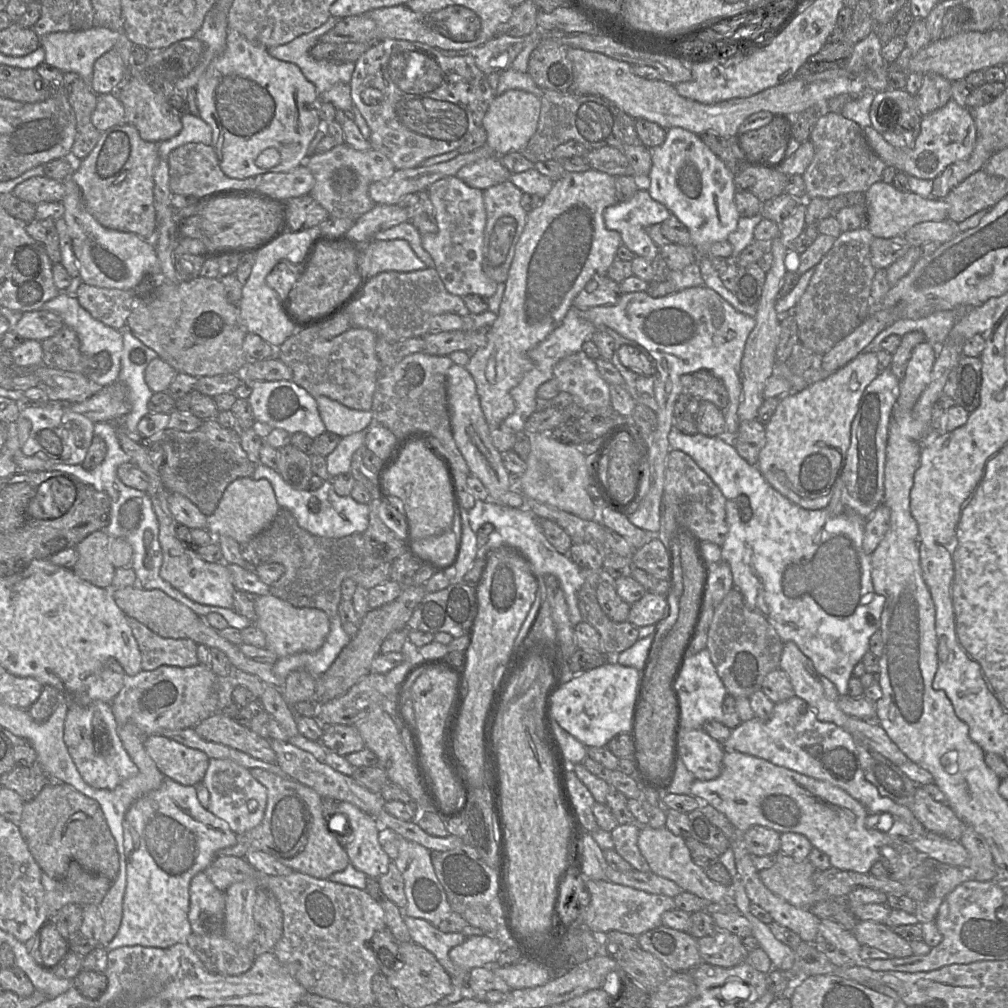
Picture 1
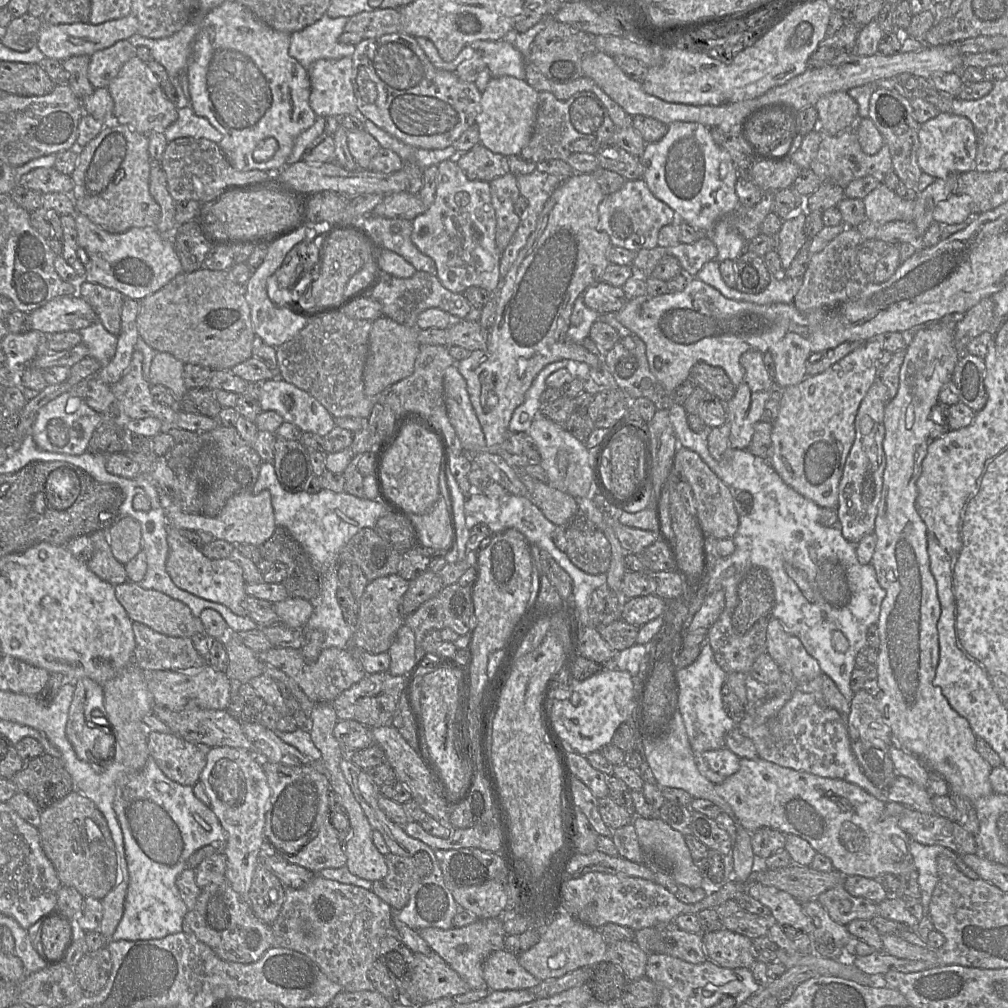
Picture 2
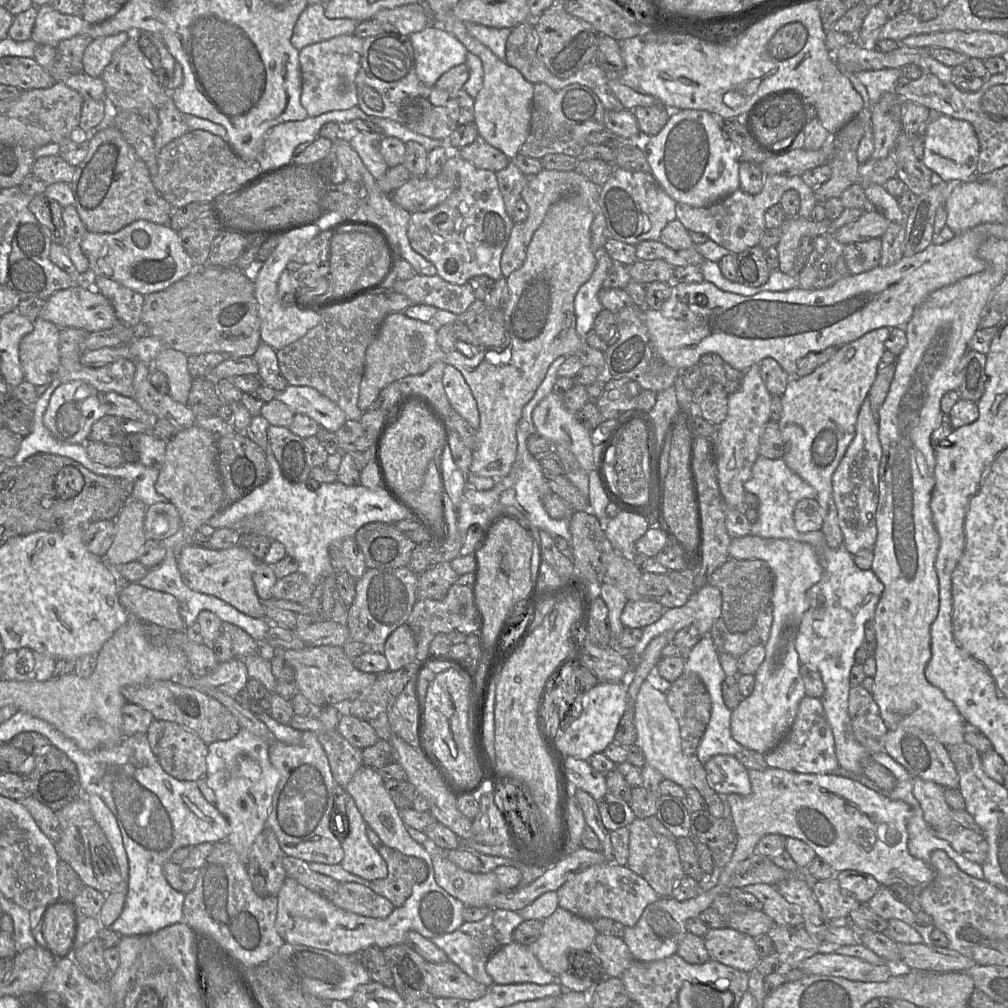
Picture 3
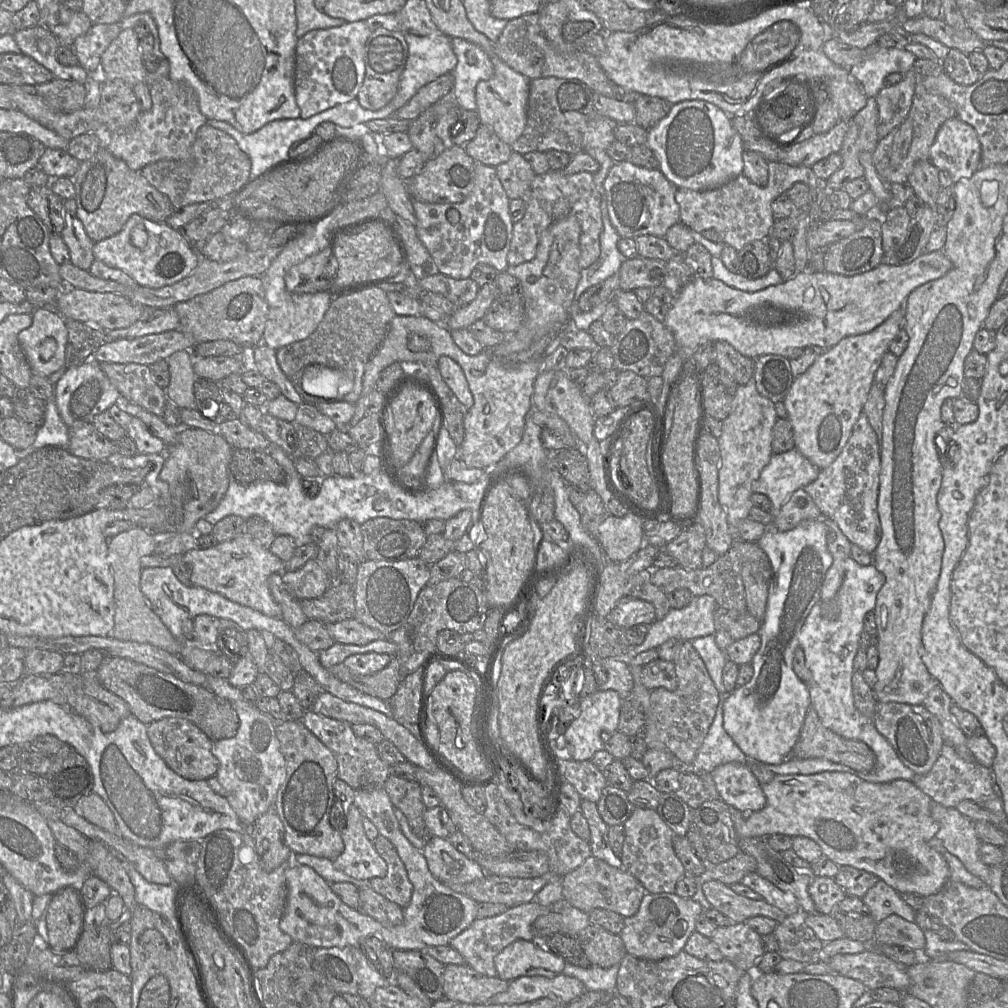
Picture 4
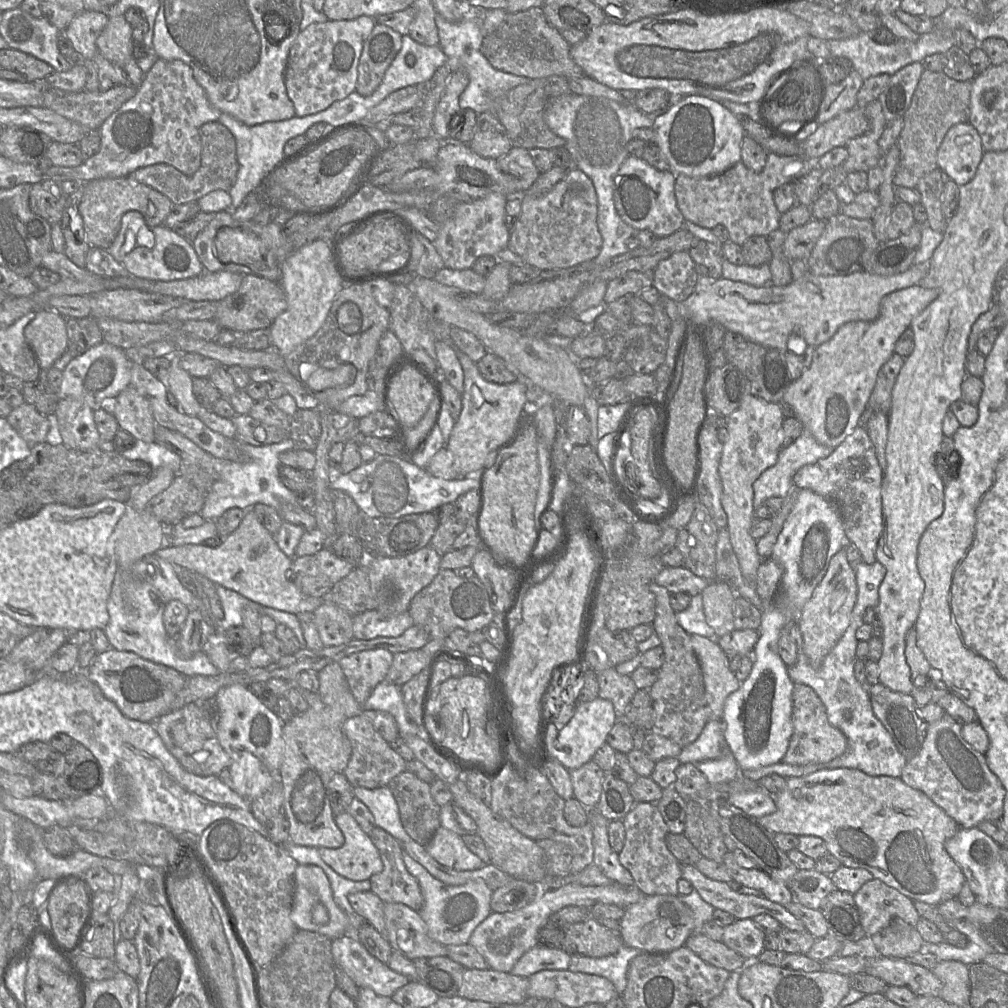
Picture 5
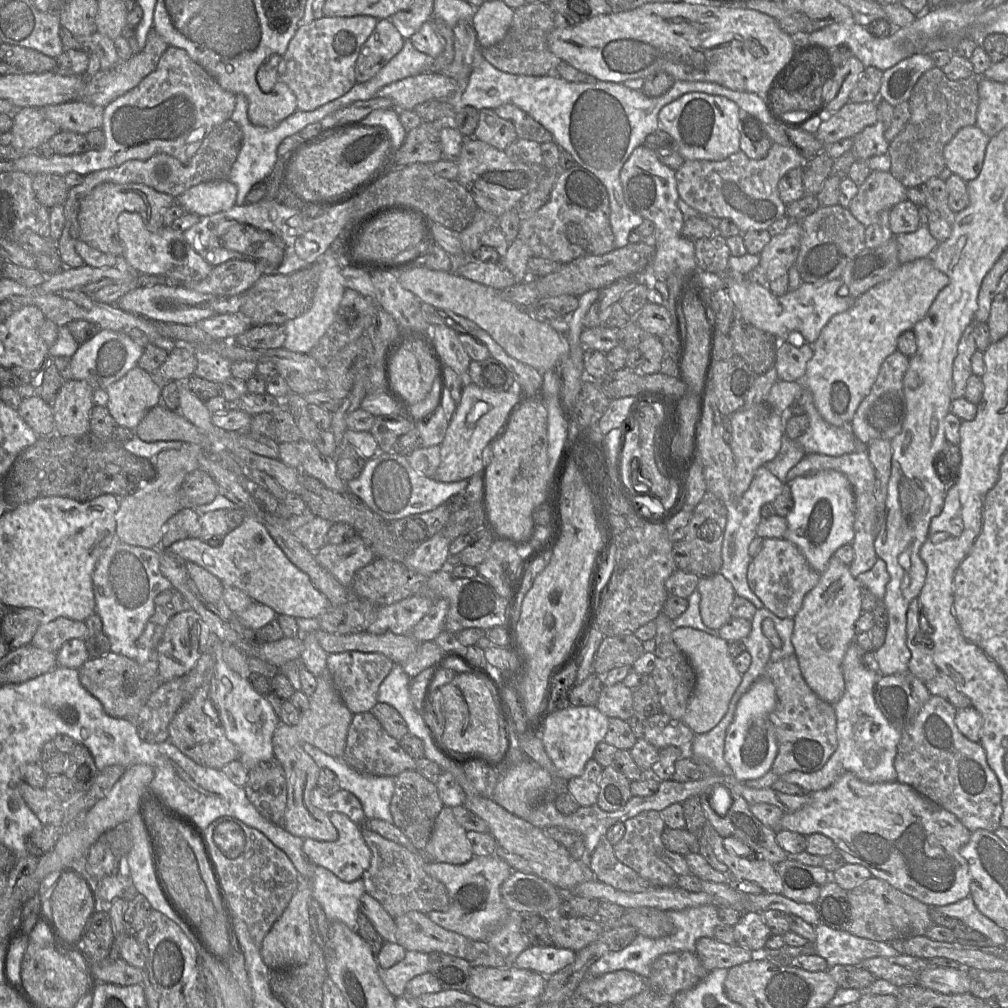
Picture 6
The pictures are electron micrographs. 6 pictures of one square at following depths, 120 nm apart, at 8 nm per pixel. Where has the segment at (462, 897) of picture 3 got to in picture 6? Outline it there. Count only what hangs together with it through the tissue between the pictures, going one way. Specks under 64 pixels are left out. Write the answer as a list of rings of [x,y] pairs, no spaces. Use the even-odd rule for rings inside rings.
[[[451,807],[438,814],[431,837],[423,850],[426,860],[465,864],[475,855],[467,831],[456,821]]]

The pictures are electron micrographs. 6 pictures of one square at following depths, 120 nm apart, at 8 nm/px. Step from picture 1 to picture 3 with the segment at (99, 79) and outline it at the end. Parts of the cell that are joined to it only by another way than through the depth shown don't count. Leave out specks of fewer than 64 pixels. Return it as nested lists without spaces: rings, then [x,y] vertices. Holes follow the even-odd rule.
[[[120,32],[115,35],[93,39],[83,54],[83,72],[92,77],[101,77],[104,68],[111,61],[114,53],[125,44],[129,36],[130,33]]]

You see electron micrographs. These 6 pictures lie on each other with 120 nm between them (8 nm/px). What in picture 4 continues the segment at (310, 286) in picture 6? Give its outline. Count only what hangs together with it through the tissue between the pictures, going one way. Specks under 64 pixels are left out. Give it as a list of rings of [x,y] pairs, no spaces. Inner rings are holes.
[[[261,276],[229,281],[207,293],[179,302],[173,308],[179,317],[179,326],[175,330],[189,334],[196,343],[230,340],[246,351],[262,343],[269,310]]]

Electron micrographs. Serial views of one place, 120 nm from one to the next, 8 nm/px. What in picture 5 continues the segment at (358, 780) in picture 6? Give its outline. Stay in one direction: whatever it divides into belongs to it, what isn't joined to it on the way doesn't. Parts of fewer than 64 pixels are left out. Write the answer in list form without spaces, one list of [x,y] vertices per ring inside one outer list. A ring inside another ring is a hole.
[[[388,786],[375,789],[353,787],[353,794],[373,814],[376,827],[384,829],[400,843],[414,841],[402,825],[398,805]]]

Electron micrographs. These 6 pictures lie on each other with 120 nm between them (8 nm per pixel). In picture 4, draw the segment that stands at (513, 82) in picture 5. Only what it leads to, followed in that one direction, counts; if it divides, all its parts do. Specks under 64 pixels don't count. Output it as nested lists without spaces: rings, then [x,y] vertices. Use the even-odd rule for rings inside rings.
[[[452,38],[451,43],[458,60],[452,71],[453,93],[462,109],[476,111],[476,86],[492,77],[493,64],[485,51],[474,44],[461,38]]]

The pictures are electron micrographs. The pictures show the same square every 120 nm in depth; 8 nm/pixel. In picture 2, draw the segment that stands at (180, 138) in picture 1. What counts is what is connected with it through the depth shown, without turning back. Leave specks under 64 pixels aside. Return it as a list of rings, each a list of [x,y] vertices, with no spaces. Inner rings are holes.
[[[190,106],[178,109],[178,118],[164,131],[168,142],[182,137],[205,138],[217,144],[222,134],[204,117],[195,114]]]

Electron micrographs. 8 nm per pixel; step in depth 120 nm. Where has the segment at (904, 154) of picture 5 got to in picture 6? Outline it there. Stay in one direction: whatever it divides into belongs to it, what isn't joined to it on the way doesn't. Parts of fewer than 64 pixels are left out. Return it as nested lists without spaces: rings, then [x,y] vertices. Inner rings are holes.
[[[933,67],[917,81],[909,98],[911,117],[905,128],[890,142],[890,173],[906,188],[926,183],[946,167],[943,151],[946,144],[963,127],[976,124],[978,79],[972,75],[957,81],[949,80],[941,69]]]

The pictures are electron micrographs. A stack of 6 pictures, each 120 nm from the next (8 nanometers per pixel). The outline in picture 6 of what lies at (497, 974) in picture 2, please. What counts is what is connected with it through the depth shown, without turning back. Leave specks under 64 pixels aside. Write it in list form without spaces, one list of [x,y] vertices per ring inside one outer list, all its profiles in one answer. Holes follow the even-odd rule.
[[[555,945],[529,946],[518,956],[514,966],[549,977],[572,964],[576,958],[576,953],[571,949]]]

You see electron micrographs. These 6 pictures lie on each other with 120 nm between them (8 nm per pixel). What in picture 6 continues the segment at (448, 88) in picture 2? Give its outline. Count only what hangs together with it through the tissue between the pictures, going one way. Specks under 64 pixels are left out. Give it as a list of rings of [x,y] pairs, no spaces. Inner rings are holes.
[[[379,19],[373,32],[362,45],[355,66],[359,83],[373,78],[403,48],[405,39],[392,21]]]

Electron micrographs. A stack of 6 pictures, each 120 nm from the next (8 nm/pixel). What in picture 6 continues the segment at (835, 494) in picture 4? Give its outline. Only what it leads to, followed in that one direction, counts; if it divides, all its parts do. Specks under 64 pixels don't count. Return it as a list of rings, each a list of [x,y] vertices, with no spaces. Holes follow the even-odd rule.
[[[867,446],[858,447],[853,452],[841,456],[806,454],[797,465],[789,470],[786,480],[789,482],[796,477],[810,476],[824,470],[835,470],[843,473],[849,480],[855,496],[855,536],[852,542],[855,556],[849,565],[849,571],[854,578],[857,578],[860,574],[869,571],[878,558],[874,547],[875,539],[879,533],[879,515],[874,495],[875,472],[869,460]]]

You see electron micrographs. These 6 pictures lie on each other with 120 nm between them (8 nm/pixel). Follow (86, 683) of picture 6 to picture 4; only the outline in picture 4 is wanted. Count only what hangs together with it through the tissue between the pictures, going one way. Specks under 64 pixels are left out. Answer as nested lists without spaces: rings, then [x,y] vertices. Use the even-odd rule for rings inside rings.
[[[105,656],[95,675],[100,684],[122,698],[131,715],[145,725],[168,717],[183,718],[196,725],[213,742],[231,738],[237,733],[239,717],[232,703],[206,687],[184,682],[171,674],[115,656]]]

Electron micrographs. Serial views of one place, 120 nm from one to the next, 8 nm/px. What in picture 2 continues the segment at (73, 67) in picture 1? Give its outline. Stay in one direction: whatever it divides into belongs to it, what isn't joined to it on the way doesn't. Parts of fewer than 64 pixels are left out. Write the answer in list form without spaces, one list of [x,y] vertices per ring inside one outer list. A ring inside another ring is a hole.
[[[131,13],[123,18],[106,21],[98,25],[93,25],[89,22],[60,25],[42,23],[37,46],[44,54],[45,58],[62,62],[72,56],[91,56],[96,51],[106,49],[118,41],[128,40],[137,33],[138,20]]]

